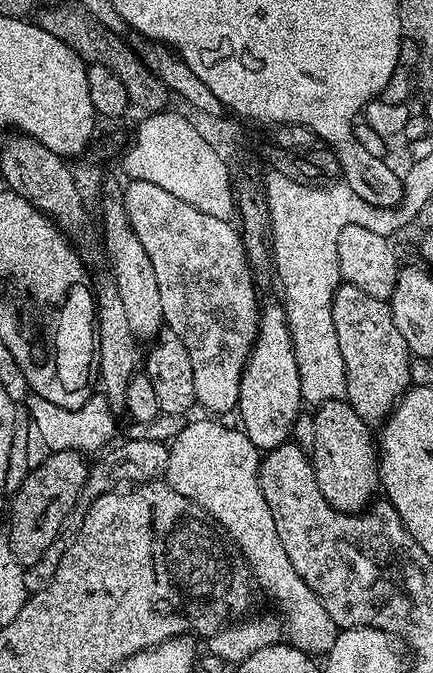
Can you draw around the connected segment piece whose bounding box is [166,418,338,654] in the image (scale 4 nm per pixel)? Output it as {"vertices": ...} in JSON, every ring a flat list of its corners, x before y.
{"vertices":[[204,418,208,420,196,420,188,424,173,440,170,440,168,449,168,466,166,469,166,483,178,490,186,498,190,498,202,510,208,512,209,517,226,533,229,540,240,549,240,555,248,562,252,569,255,583,260,584,280,603,284,611,284,620,288,623,287,643,300,648,309,654,327,654,330,646,334,646,334,638,337,634,336,623,326,614,322,602,316,596,306,582,290,566,290,558,286,558,286,550,282,550,282,542,278,538,278,530,274,526,274,514,266,506,266,498,260,489,260,462,261,453,253,448,248,435,239,427,231,428,228,424,219,424,219,419]]}

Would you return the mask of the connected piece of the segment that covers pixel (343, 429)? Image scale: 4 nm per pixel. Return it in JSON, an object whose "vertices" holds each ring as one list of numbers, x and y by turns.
{"vertices":[[347,399,328,400,319,405,315,412,310,459,316,472,318,490,322,490,322,498,326,498,326,502,340,512,359,512,369,507,377,495,375,492,381,487,378,448,374,443,373,429,365,424]]}

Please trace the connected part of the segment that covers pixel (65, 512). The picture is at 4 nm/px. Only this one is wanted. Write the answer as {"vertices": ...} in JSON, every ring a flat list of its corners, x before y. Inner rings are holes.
{"vertices":[[70,450,48,452,45,457,45,460,37,468,36,465,29,467,22,486,18,486,18,490,11,493,10,496,12,505,8,508,6,535,10,542,10,550,14,550,14,558,18,558,18,562,25,566,38,562,38,558,42,558,42,554,46,554,46,550,50,550,50,546,61,535,60,527,63,526,64,519,75,510,76,503,81,503,84,495,84,483,90,467,89,461,84,461,87,459,79,452]]}

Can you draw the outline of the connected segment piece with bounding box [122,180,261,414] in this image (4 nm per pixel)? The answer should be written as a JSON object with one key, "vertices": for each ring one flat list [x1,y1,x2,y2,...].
{"vertices":[[134,180,127,185,129,188,122,192,124,209,130,218,130,226,134,226,134,234,138,234,138,242,142,242,142,247,150,257,150,262,154,265,154,278,158,278,158,295,162,298,162,314,167,331,180,337,180,340,186,346,190,354,190,366,194,366,194,394,196,395,196,404,204,407,208,414,220,414,216,412,233,411,236,408,236,400,240,397,240,379,244,373,244,365,248,363,248,356,252,352,252,344,256,341,256,325,260,322,261,305,256,304,256,284,252,281,254,269,248,263,248,255,244,249,244,240,238,231,235,223,214,218,211,214,202,214,190,202,182,202,182,198,174,198,162,186,154,186,154,182,145,180]]}

